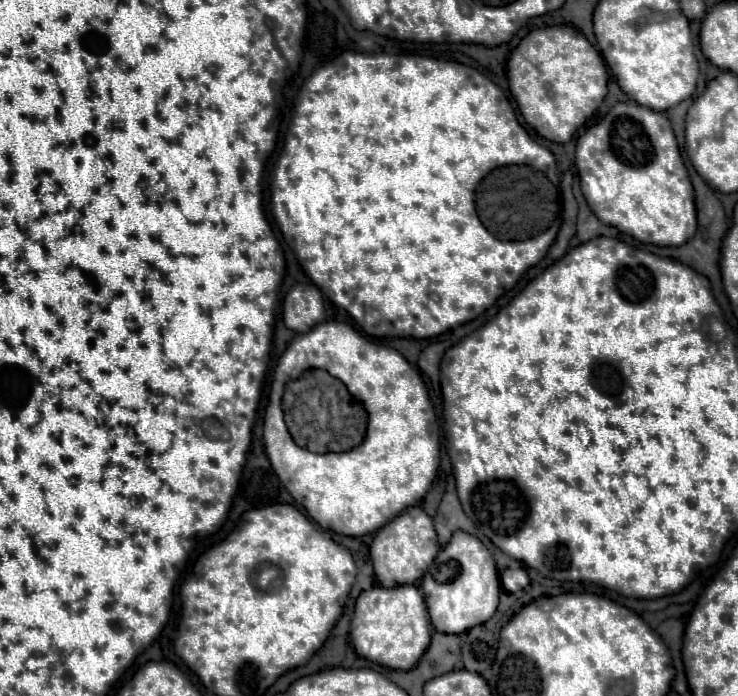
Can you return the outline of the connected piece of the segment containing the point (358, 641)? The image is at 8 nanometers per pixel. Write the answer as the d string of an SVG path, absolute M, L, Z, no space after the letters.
M374 586L356 600L350 622L350 640L358 656L394 670L410 670L430 644L430 616L424 598L416 586L382 588Z

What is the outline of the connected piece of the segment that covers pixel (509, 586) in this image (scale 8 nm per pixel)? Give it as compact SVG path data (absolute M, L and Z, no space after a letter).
M522 568L505 569L500 573L500 580L503 589L512 593L525 588L530 583L527 572Z

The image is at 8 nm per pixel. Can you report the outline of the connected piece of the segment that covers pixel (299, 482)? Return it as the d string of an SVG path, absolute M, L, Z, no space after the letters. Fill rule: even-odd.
M326 321L314 326L310 332L300 334L292 340L282 358L278 360L276 372L271 385L269 402L264 416L264 445L272 468L292 498L306 508L306 512L326 530L344 534L344 536L364 536L382 528L402 510L414 506L426 494L436 476L440 464L440 426L434 408L430 404L424 380L402 354L394 348L381 344L356 330L356 328L339 321ZM320 368L330 376L344 382L346 390L354 402L362 404L368 412L368 428L360 446L348 452L326 452L314 454L304 448L298 448L292 440L282 412L282 396L288 380L298 378L304 370Z

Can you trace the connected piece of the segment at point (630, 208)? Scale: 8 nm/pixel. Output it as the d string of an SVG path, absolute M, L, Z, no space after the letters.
M618 102L596 126L588 128L578 138L576 168L584 198L588 186L586 202L590 210L604 224L616 226L620 232L634 236L642 243L656 246L682 246L694 236L696 232L694 188L680 158L672 126L662 112L646 110L646 106L638 106L636 102Z

